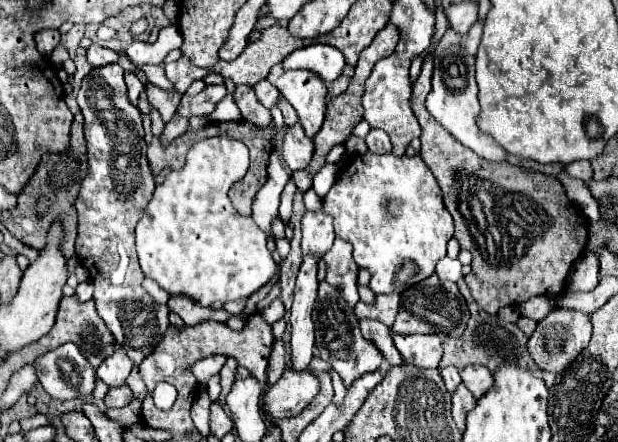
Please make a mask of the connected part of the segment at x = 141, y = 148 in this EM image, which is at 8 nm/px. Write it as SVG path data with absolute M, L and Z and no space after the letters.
M107 64L93 68L81 84L77 104L85 116L85 142L89 156L89 172L81 182L75 202L79 214L79 234L75 252L79 262L89 270L95 286L95 304L99 316L115 336L117 344L127 356L141 364L169 328L167 306L155 304L141 288L143 272L135 254L135 224L143 216L147 202L155 190L145 156L145 140L141 126L141 112L125 96L123 68Z

